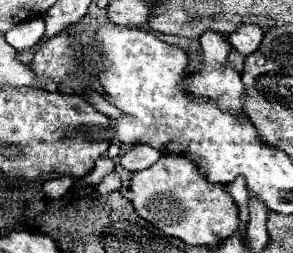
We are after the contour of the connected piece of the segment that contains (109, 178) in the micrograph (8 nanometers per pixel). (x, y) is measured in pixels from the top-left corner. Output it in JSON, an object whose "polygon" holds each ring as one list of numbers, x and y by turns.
{"polygon":[[111,171,109,175,105,175,105,179,95,189,97,189,97,193,107,195,107,193,111,193,115,189,121,189,121,179,119,179,119,175,115,171]]}

